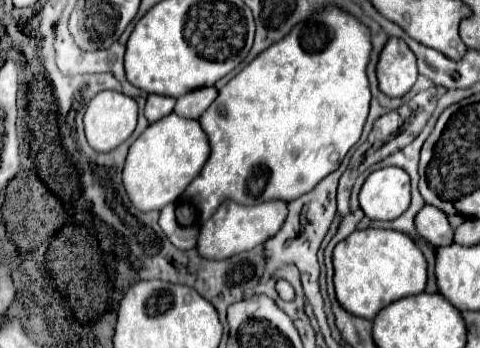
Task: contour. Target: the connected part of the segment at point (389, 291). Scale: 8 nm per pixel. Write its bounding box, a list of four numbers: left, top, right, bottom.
[333,229,427,319]

